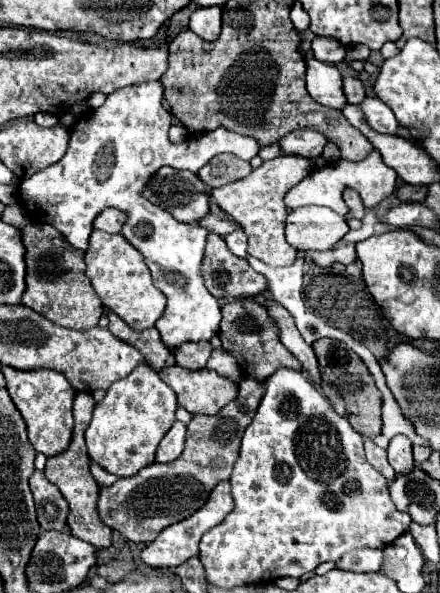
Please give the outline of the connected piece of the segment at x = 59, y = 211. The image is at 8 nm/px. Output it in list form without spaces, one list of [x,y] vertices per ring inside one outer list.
[[[160,82],[126,86],[108,94],[106,102],[98,110],[90,110],[72,126],[64,158],[34,176],[24,178],[18,186],[18,196],[22,208],[32,214],[34,220],[52,224],[78,250],[88,249],[93,231],[92,220],[104,208],[114,207],[128,212],[128,222],[124,224],[122,234],[144,256],[144,262],[152,272],[154,286],[158,286],[168,298],[166,312],[156,322],[156,328],[162,342],[170,350],[176,350],[186,342],[210,340],[218,334],[222,320],[220,302],[206,290],[202,280],[208,230],[200,224],[174,220],[166,210],[142,198],[140,190],[148,182],[150,174],[162,166],[198,172],[216,154],[230,152],[242,160],[250,160],[258,154],[260,146],[254,138],[240,136],[224,128],[196,134],[196,138],[188,138],[182,144],[172,144],[168,140],[170,116],[162,100],[164,86]]]

